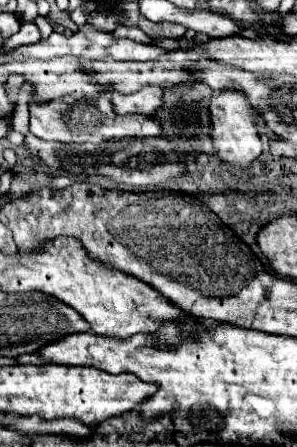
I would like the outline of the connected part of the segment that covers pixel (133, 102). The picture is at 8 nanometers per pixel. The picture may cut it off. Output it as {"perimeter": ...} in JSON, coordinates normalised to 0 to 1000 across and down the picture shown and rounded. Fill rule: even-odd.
{"perimeter":[[[488,192],[441,215],[394,206],[360,206],[401,255],[522,255],[549,237],[549,201],[522,192]]]}

